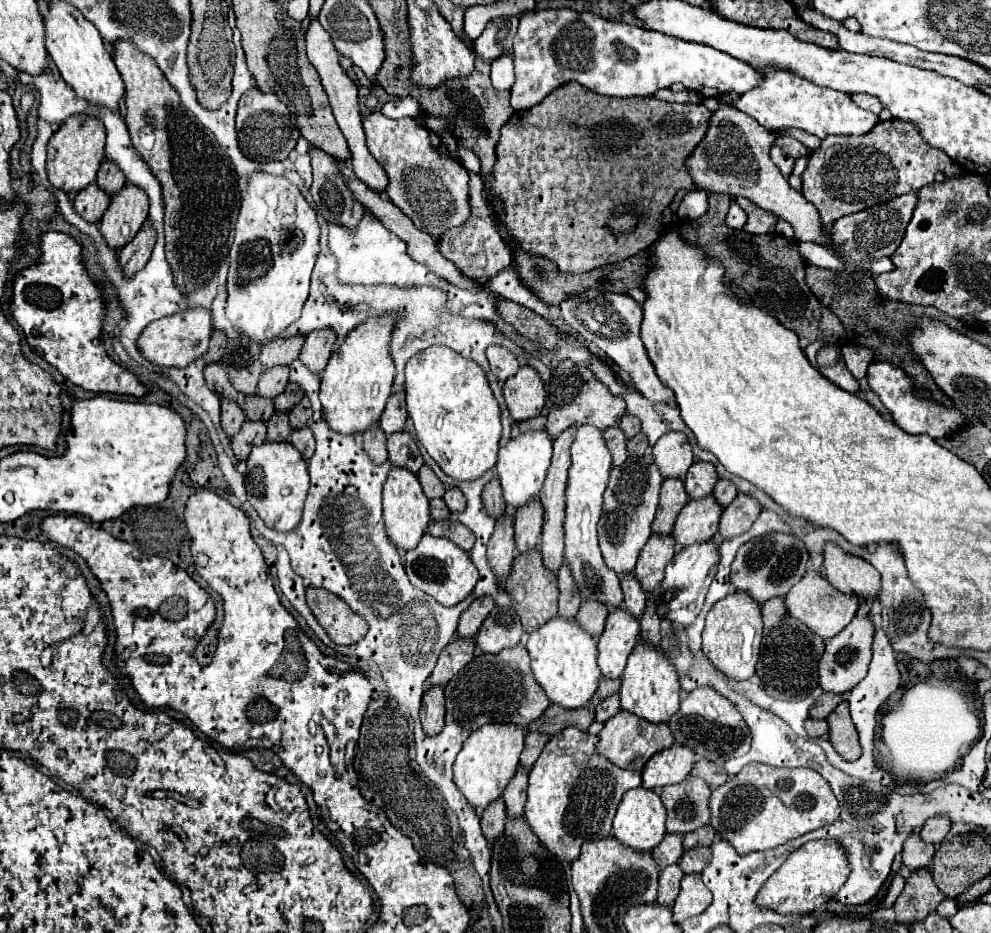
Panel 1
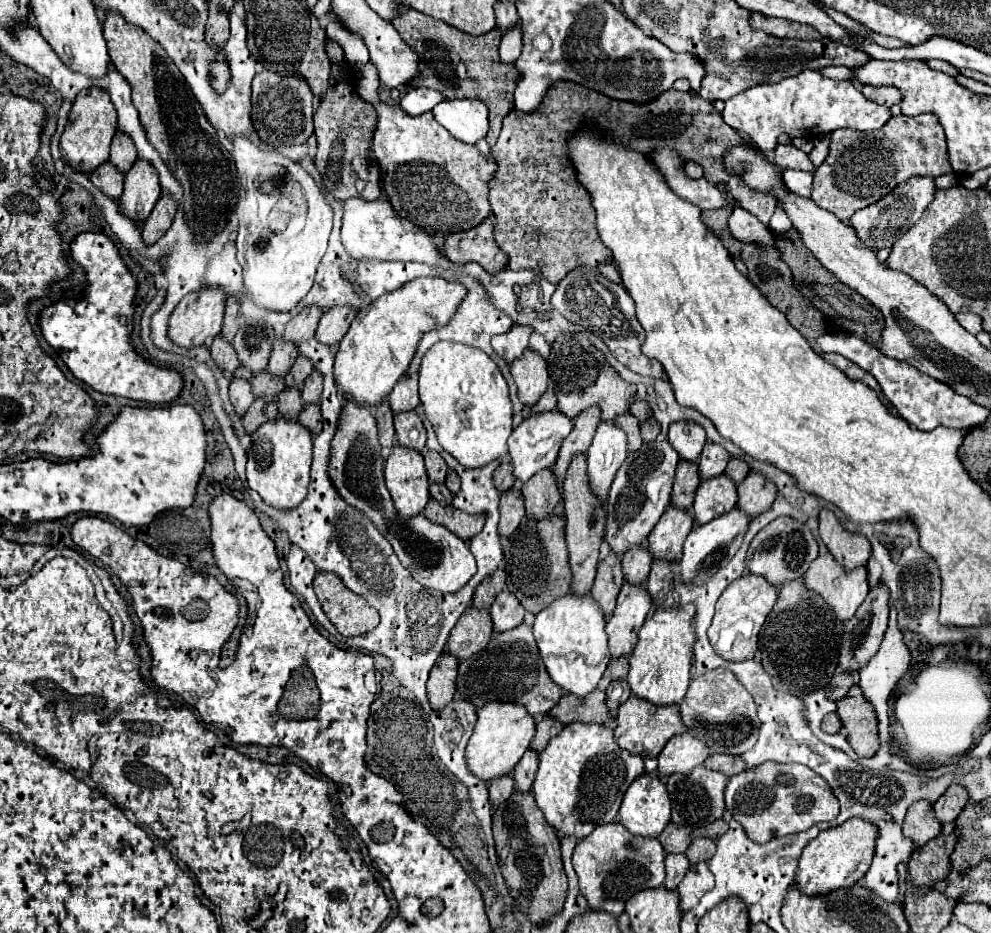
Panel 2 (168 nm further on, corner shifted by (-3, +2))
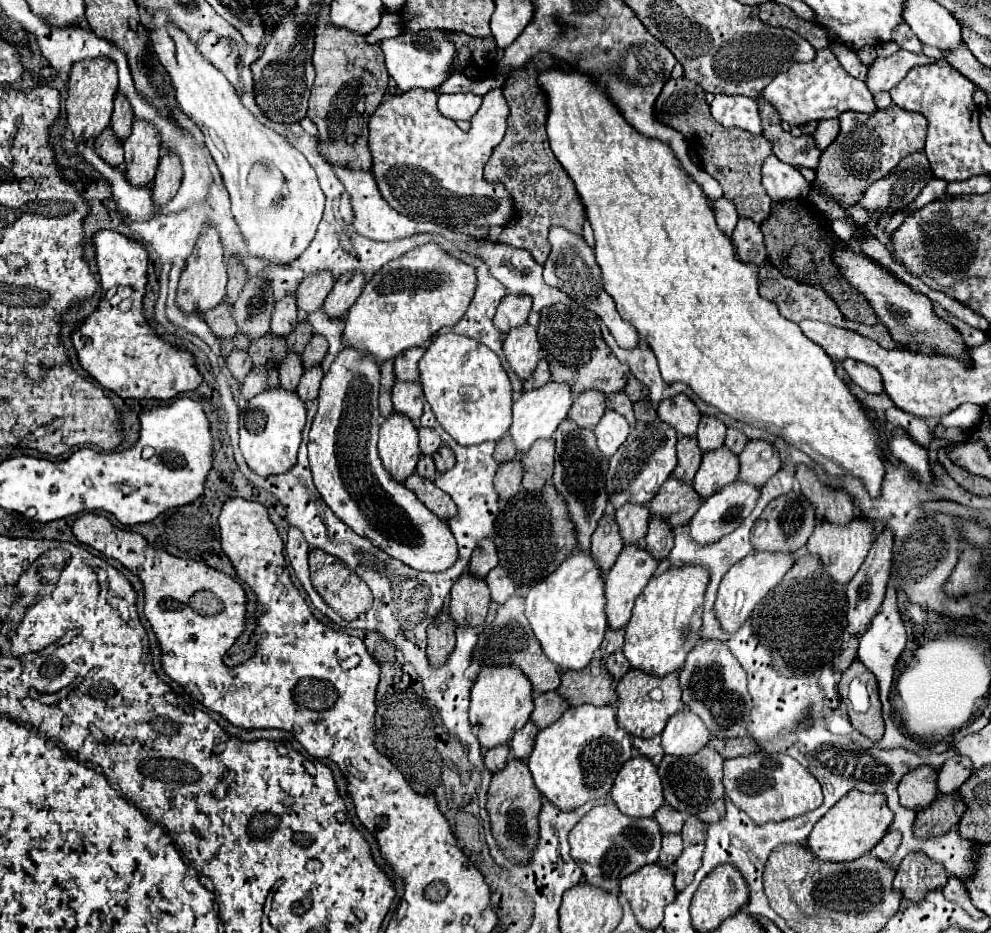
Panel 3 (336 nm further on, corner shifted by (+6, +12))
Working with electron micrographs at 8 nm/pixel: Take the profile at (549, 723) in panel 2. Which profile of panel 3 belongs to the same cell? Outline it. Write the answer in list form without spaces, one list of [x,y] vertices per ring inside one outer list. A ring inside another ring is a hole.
[[[556,691],[536,693],[534,695],[534,711],[530,715],[530,721],[538,729],[544,729],[544,727],[552,725],[554,721],[558,721],[566,709],[568,709],[568,703]]]

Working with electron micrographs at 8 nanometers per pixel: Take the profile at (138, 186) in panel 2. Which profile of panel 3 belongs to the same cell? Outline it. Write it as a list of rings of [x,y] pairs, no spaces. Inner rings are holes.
[[[136,121],[132,135],[124,141],[124,165],[126,177],[136,187],[152,183],[160,161],[160,137],[158,131],[142,121]]]

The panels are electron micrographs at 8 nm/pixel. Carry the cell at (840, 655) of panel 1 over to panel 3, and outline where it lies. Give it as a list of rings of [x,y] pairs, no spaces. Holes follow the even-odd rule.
[[[882,531],[878,535],[876,543],[872,545],[866,561],[862,563],[862,567],[858,569],[858,573],[854,575],[854,579],[846,587],[846,593],[848,593],[846,619],[848,619],[848,633],[850,635],[860,635],[870,627],[874,613],[878,613],[878,607],[884,601],[884,591],[886,591],[886,583],[890,577],[890,565],[892,565],[892,533]]]

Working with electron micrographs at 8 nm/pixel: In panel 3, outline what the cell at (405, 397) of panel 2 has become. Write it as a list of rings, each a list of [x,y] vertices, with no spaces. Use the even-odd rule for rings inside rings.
[[[424,347],[418,349],[406,349],[406,353],[400,353],[394,359],[394,373],[396,373],[396,381],[418,381],[418,361],[424,353]]]

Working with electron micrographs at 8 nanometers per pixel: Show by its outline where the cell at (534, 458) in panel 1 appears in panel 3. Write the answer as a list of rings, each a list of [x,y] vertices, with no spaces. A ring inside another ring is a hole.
[[[552,381],[544,389],[532,389],[528,393],[522,393],[522,397],[518,401],[514,401],[512,425],[510,425],[510,437],[514,439],[516,451],[526,453],[534,441],[550,439],[552,433],[562,423],[562,419],[568,415],[570,405],[572,405],[572,393],[570,393],[570,387],[564,383]]]

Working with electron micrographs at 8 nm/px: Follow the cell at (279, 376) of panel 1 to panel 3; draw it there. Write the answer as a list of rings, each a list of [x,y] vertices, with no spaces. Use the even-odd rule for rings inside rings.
[[[294,293],[290,297],[284,297],[282,303],[278,301],[272,315],[272,325],[270,325],[272,337],[286,337],[298,325],[296,315],[298,315],[298,309],[294,301]]]

